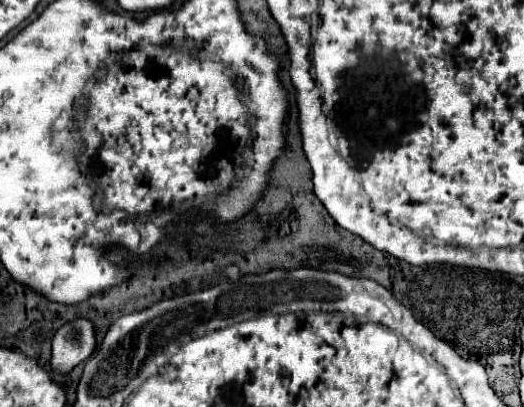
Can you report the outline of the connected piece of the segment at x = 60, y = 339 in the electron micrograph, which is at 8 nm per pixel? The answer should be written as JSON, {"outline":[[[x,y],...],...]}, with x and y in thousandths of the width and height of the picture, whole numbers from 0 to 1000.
{"outline":[[[164,781],[126,791],[99,835],[99,904],[134,914],[145,894],[160,889],[183,855],[179,796]]]}

